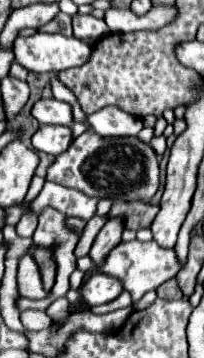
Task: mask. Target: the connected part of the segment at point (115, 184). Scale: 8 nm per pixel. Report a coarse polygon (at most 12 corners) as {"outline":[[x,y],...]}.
{"outline":[[76,137],[48,181],[150,201],[158,157],[138,137]]}

